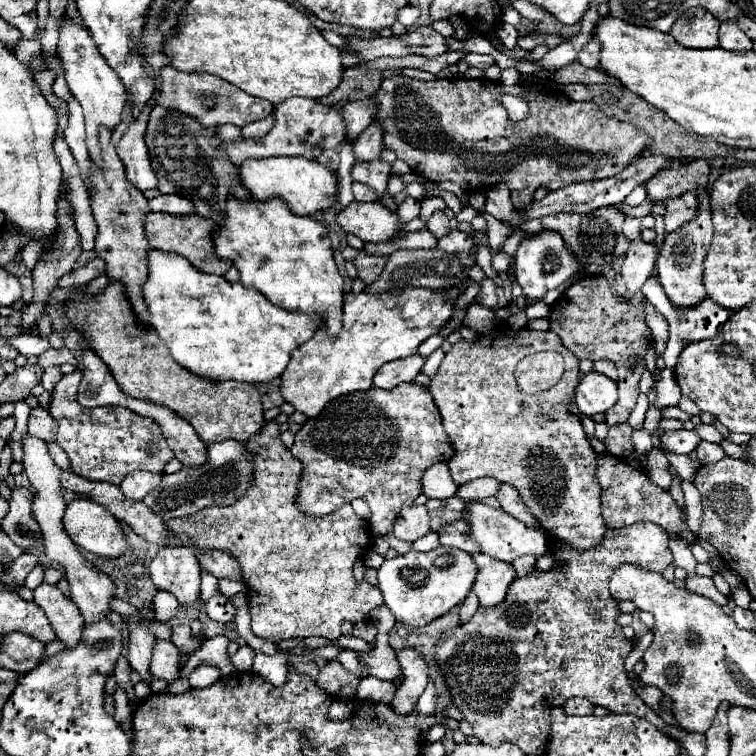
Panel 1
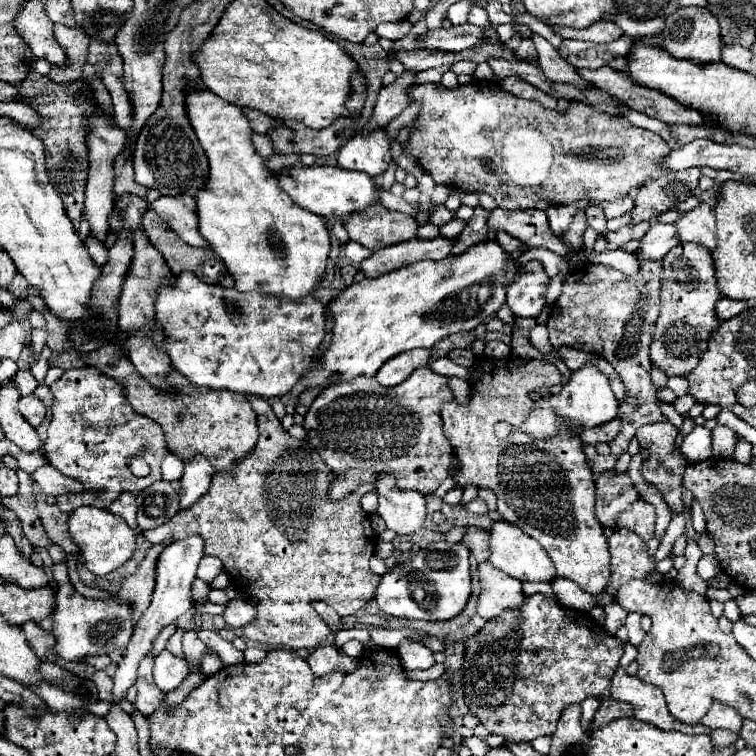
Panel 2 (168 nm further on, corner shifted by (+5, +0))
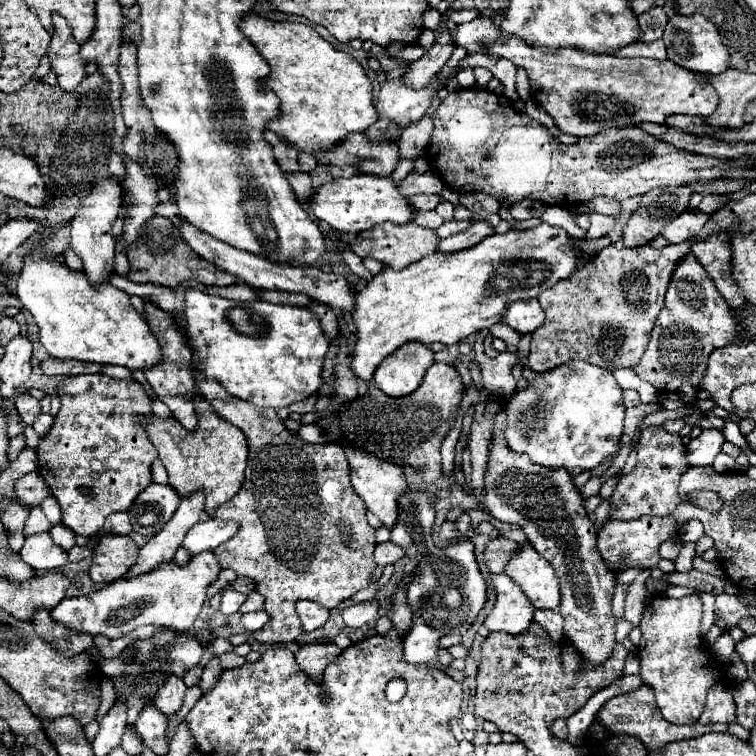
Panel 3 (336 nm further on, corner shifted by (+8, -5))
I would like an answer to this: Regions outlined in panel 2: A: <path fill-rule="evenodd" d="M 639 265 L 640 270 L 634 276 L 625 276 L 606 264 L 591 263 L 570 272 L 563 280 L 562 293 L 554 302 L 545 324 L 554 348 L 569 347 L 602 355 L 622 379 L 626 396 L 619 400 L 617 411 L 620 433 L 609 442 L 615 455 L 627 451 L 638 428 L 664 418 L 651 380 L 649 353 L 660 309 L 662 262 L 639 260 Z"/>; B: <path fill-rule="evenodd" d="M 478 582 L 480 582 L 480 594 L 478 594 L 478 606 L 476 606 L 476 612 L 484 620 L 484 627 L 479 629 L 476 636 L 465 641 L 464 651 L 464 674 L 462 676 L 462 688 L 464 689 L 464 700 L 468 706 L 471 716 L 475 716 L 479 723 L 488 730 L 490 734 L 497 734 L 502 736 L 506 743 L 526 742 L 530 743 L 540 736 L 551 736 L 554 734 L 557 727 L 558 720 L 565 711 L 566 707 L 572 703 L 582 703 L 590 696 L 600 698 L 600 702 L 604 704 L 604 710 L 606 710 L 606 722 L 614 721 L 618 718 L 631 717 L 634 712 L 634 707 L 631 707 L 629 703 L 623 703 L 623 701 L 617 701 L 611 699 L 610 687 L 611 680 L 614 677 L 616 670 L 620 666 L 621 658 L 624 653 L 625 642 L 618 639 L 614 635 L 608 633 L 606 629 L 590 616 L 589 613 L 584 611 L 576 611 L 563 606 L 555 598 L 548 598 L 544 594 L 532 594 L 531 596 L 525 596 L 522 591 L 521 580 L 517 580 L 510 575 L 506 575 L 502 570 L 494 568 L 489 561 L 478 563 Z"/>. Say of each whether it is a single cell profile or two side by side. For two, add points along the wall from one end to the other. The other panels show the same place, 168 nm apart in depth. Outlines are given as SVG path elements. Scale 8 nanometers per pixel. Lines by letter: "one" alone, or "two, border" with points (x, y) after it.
A: one
B: two, border (525, 596), (518, 607), (506, 608), (496, 617), (487, 620)

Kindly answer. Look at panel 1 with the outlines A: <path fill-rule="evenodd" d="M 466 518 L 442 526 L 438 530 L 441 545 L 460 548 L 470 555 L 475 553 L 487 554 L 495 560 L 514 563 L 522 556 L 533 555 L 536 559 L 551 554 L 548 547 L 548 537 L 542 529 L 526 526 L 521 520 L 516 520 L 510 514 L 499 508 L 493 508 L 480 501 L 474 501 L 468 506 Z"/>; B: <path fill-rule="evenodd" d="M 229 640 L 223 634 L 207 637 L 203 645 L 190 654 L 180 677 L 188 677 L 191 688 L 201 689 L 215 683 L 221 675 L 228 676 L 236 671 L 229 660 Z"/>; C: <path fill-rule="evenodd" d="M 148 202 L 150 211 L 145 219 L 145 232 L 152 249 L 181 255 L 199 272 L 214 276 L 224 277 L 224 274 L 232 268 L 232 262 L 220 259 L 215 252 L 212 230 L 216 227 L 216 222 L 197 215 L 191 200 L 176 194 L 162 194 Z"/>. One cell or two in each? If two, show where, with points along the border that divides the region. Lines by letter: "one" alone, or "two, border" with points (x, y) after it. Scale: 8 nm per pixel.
A: two, border (466, 518), (465, 520), (468, 523), (471, 535), (481, 552)
B: two, border (222, 674), (212, 663), (202, 660), (188, 676)
C: two, border (150, 211), (178, 215), (195, 214)

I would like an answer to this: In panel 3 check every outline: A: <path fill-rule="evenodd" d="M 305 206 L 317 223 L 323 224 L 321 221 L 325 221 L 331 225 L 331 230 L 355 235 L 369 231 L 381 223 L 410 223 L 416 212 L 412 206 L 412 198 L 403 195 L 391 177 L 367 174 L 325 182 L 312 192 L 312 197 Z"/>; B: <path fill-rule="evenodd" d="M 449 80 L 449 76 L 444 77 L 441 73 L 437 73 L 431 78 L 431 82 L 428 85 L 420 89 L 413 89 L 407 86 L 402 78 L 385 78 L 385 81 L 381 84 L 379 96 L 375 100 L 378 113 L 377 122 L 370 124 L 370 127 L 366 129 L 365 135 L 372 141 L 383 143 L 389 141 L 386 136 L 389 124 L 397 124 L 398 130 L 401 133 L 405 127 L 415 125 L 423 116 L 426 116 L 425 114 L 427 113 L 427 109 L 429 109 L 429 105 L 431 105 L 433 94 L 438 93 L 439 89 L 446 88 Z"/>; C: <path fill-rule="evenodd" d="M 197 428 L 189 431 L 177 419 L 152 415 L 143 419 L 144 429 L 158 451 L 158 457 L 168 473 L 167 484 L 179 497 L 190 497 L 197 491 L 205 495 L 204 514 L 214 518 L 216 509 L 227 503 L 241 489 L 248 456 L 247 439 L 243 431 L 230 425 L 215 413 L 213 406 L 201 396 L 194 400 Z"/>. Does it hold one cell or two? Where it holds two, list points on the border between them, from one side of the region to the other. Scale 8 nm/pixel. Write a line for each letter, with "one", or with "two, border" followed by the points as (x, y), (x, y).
A: one
B: one
C: one

